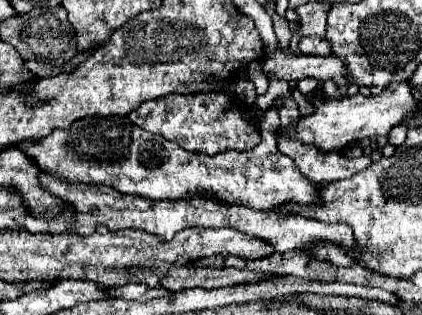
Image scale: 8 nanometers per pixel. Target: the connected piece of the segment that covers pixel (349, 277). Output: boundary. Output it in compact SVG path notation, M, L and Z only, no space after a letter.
M355 264L349 267L336 267L335 281L348 284L363 284L363 286L383 286L385 276L371 274L371 270Z

